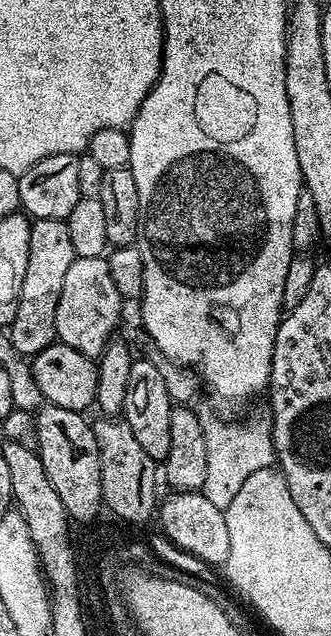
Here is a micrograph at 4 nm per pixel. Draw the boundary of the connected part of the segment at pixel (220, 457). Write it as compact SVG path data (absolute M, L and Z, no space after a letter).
M210 408L197 409L204 430L204 442L207 449L207 469L200 489L201 493L216 506L225 511L236 498L237 491L244 486L244 481L256 470L271 468L277 461L274 443L270 436L269 423L262 424L228 424L217 418Z

